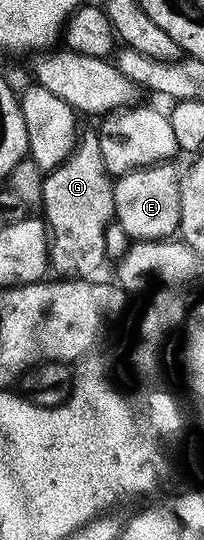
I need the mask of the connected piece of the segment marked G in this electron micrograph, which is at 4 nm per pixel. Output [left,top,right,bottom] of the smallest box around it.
[40,130,115,280]

